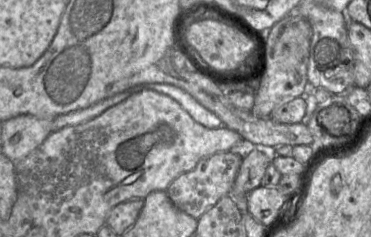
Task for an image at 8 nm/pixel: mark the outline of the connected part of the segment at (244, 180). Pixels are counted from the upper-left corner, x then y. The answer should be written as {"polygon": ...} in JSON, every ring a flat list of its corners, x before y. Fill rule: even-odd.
{"polygon":[[241,140,242,147,232,147,229,152,239,153,242,155,243,161,235,178,232,194,235,201,235,195,248,195,252,190,261,186,261,180,265,174,267,167,271,164,270,159,266,154,263,153,262,147,267,146,256,146,255,144,244,140]]}

